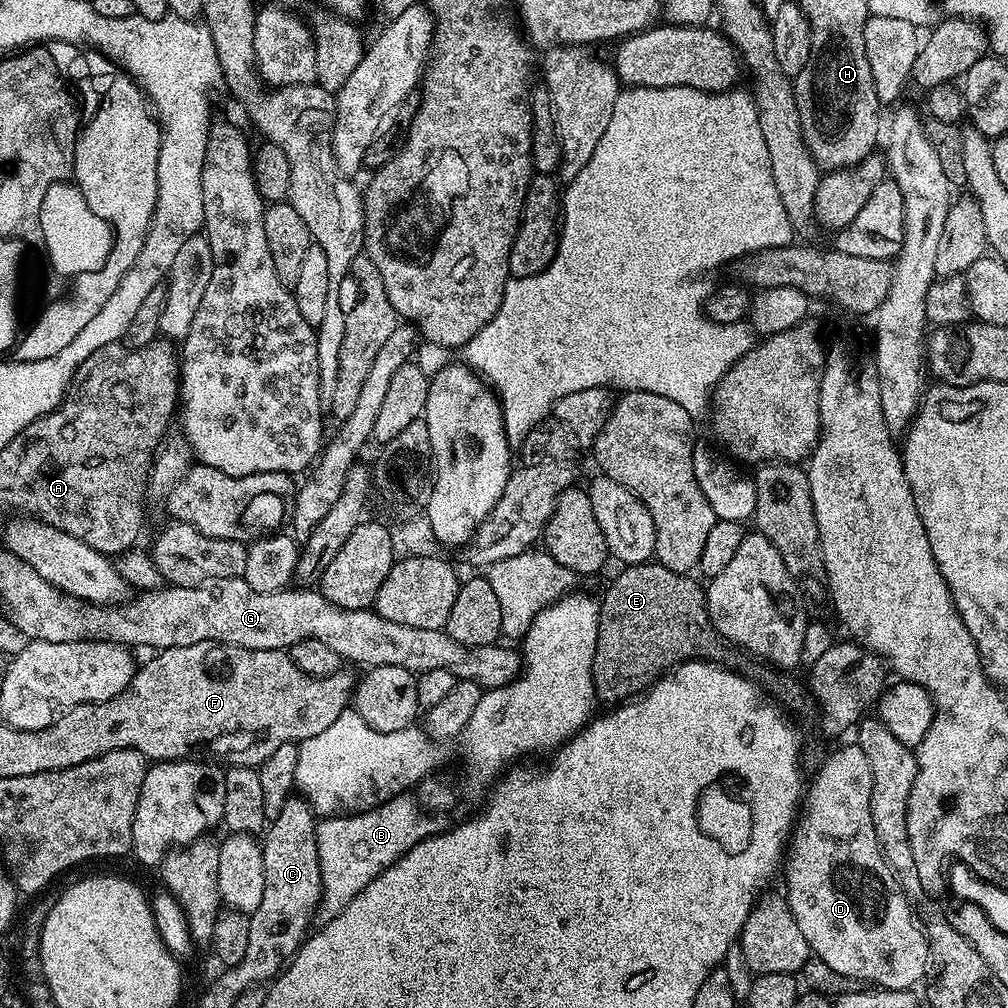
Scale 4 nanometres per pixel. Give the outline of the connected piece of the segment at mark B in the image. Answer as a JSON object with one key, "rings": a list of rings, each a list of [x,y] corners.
{"rings":[[[401,794],[382,802],[377,808],[371,808],[365,812],[357,812],[350,816],[329,816],[321,819],[316,826],[318,842],[318,866],[322,874],[322,894],[320,895],[320,906],[318,916],[321,921],[333,920],[337,914],[348,905],[354,897],[362,894],[382,870],[386,870],[398,858],[402,858],[418,842],[426,838],[436,836],[440,832],[445,832],[454,823],[451,815],[431,816],[428,812],[420,811],[415,795]]]}

